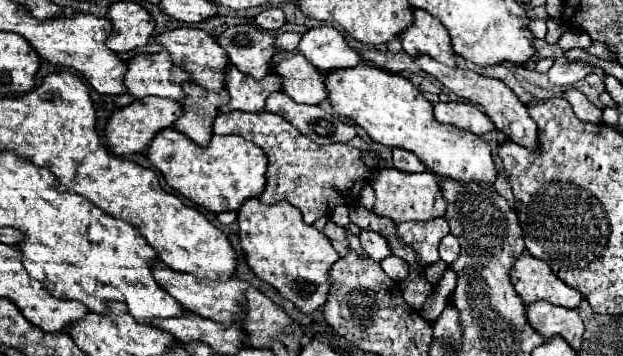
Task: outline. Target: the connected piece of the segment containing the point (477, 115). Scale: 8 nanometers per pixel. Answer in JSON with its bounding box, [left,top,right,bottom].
[434,102,494,134]

